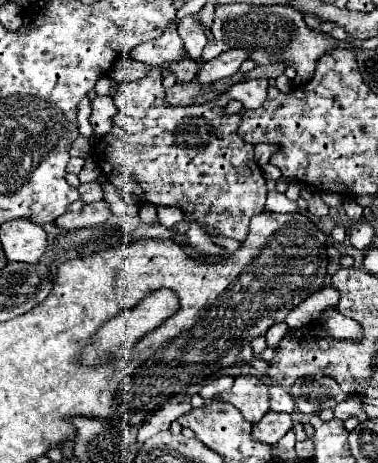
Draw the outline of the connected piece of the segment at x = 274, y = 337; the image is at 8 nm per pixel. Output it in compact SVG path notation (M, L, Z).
M280 321L280 323L272 325L272 327L266 331L266 341L268 341L268 345L270 345L270 347L276 347L276 345L280 343L280 339L284 337L286 331L288 331L286 321Z

